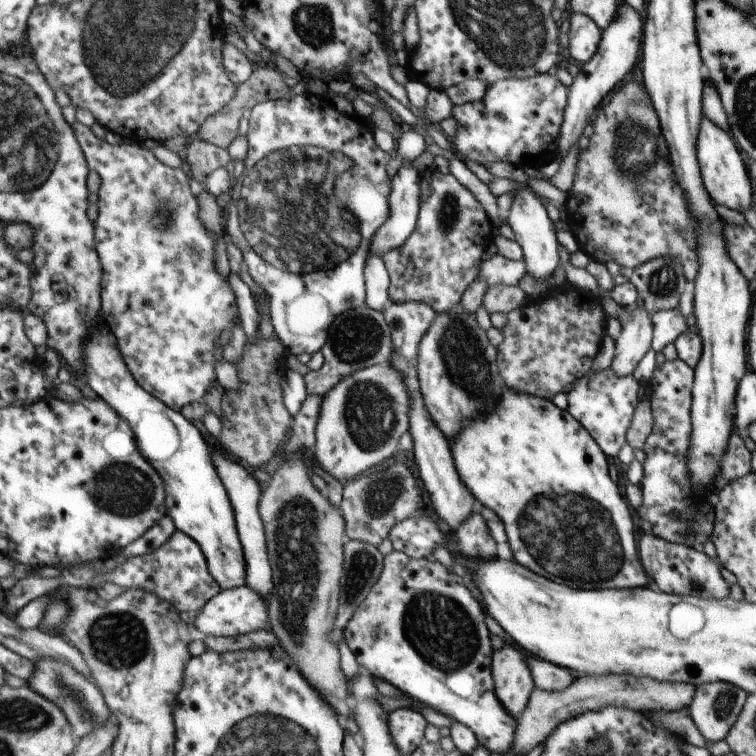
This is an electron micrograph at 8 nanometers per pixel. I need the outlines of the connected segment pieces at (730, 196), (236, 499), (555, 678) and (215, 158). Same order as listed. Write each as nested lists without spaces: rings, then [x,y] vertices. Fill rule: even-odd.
[[[705,120],[703,124],[699,124],[699,166],[701,166],[701,174],[703,174],[703,184],[711,196],[711,200],[719,206],[725,206],[729,210],[737,210],[747,212],[747,208],[751,210],[751,184],[747,178],[747,170],[745,164],[735,148],[735,144],[731,142],[731,138],[725,134],[725,130],[721,130],[719,126],[715,126],[715,122]]]
[[[213,450],[215,456],[215,466],[219,468],[219,476],[223,476],[223,484],[227,486],[227,492],[231,496],[231,502],[235,504],[235,516],[239,524],[239,540],[245,550],[245,560],[247,560],[247,588],[257,592],[259,596],[269,596],[273,590],[273,566],[269,562],[269,552],[267,552],[267,538],[265,538],[265,526],[257,516],[257,500],[259,500],[259,484],[255,478],[239,466],[239,462],[233,462],[225,454]]]
[[[527,658],[527,666],[531,670],[535,686],[539,686],[539,688],[543,688],[547,692],[557,692],[557,690],[561,692],[563,688],[567,688],[573,682],[569,670],[553,666],[549,662]]]
[[[199,138],[199,140],[195,140],[195,142],[189,146],[187,162],[189,162],[189,166],[191,166],[193,178],[205,188],[207,178],[209,178],[215,170],[225,168],[225,166],[231,162],[231,156],[229,156],[227,148],[215,146],[215,144],[205,142],[205,140]]]

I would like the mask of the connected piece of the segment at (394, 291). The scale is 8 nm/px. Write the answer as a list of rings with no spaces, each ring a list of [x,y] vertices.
[[[427,168],[425,172],[421,172],[419,186],[421,186],[421,198],[419,198],[419,216],[415,230],[403,242],[401,248],[393,248],[381,254],[389,274],[389,302],[421,302],[431,306],[435,312],[443,314],[449,312],[455,304],[459,304],[467,286],[477,280],[483,254],[493,240],[491,224],[481,204],[451,174],[441,174],[435,168]]]

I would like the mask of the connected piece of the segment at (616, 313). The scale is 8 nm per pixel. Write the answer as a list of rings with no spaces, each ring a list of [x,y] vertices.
[[[599,298],[599,300],[605,314],[621,322],[621,334],[615,338],[615,354],[609,370],[613,370],[619,378],[631,376],[639,360],[651,350],[651,340],[653,340],[651,316],[637,304],[621,308],[611,298]]]

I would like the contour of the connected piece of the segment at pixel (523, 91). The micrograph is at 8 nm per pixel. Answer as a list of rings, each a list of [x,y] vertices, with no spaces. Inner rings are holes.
[[[543,74],[543,76],[531,76],[525,80],[497,80],[487,88],[487,96],[481,102],[473,104],[463,104],[463,106],[453,106],[451,118],[457,120],[459,130],[455,138],[451,138],[451,144],[457,152],[457,156],[463,160],[475,160],[483,166],[489,166],[493,162],[509,162],[517,168],[531,168],[533,172],[539,172],[541,166],[549,164],[551,160],[559,160],[559,132],[563,126],[563,114],[567,108],[567,98],[569,90],[559,84],[555,76]]]

